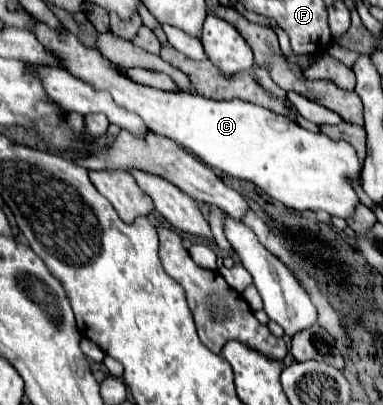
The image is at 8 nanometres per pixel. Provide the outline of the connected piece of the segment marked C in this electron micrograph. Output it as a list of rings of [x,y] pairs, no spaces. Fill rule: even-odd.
[[[43,22],[35,24],[35,36],[47,48],[53,48],[57,56],[63,56],[63,62],[73,76],[93,84],[97,90],[109,92],[117,104],[139,114],[151,132],[175,140],[207,166],[235,178],[251,180],[287,208],[323,210],[343,220],[353,218],[359,206],[353,182],[361,178],[363,164],[355,148],[345,140],[333,140],[323,132],[305,130],[289,116],[275,114],[241,98],[209,100],[201,94],[165,92],[133,84],[121,76],[117,66],[105,60],[101,52],[81,46],[71,32],[57,34]]]

